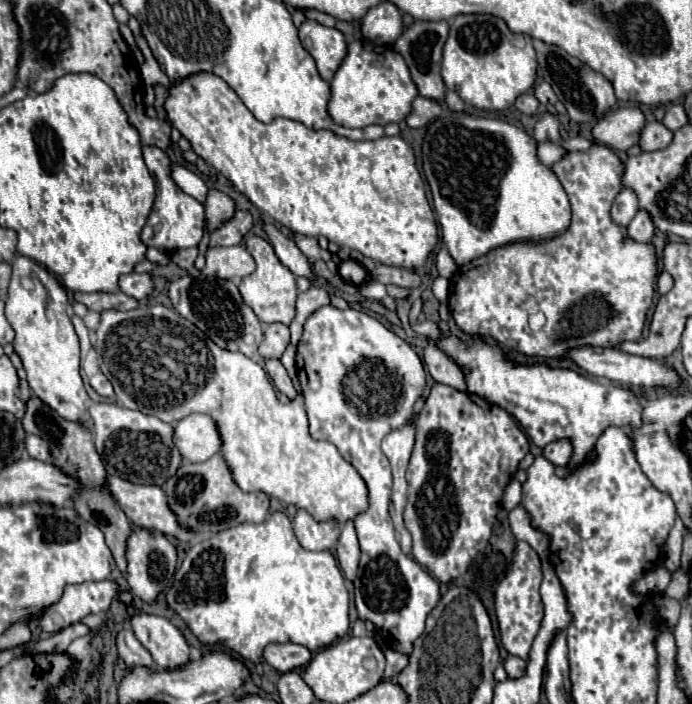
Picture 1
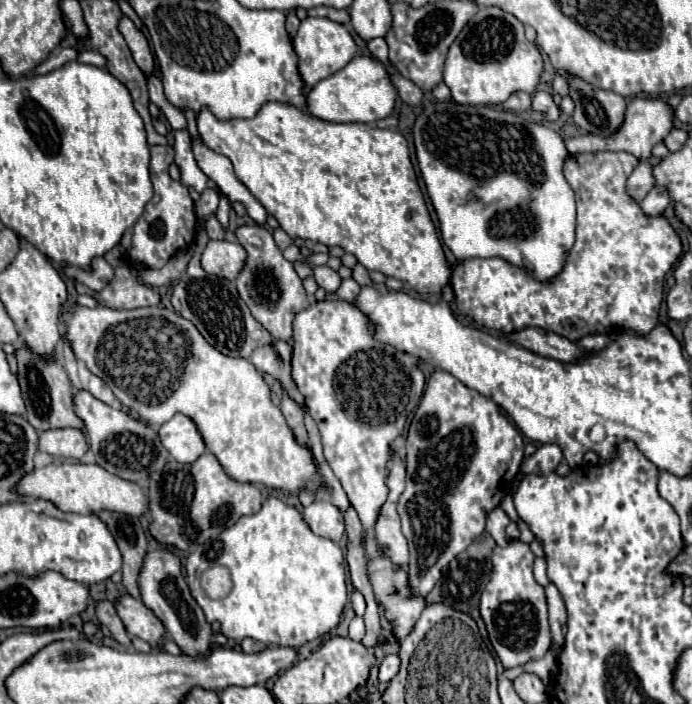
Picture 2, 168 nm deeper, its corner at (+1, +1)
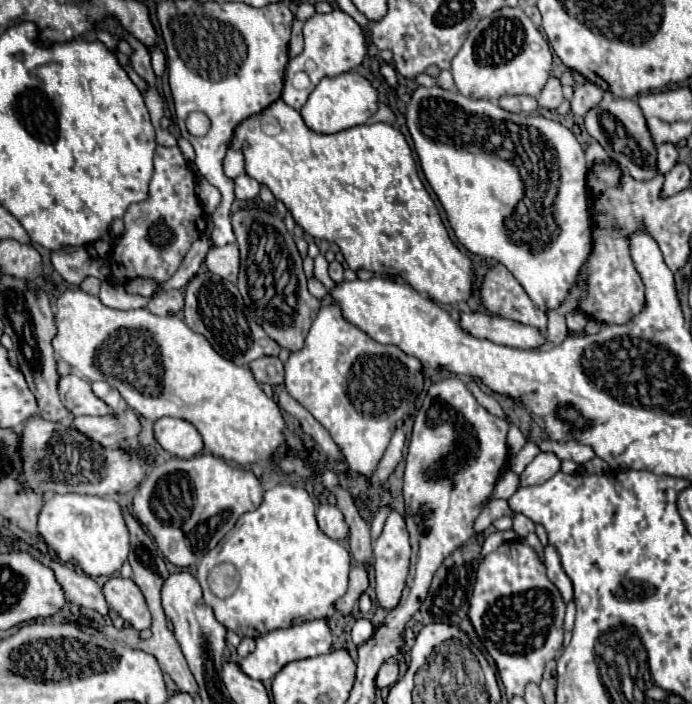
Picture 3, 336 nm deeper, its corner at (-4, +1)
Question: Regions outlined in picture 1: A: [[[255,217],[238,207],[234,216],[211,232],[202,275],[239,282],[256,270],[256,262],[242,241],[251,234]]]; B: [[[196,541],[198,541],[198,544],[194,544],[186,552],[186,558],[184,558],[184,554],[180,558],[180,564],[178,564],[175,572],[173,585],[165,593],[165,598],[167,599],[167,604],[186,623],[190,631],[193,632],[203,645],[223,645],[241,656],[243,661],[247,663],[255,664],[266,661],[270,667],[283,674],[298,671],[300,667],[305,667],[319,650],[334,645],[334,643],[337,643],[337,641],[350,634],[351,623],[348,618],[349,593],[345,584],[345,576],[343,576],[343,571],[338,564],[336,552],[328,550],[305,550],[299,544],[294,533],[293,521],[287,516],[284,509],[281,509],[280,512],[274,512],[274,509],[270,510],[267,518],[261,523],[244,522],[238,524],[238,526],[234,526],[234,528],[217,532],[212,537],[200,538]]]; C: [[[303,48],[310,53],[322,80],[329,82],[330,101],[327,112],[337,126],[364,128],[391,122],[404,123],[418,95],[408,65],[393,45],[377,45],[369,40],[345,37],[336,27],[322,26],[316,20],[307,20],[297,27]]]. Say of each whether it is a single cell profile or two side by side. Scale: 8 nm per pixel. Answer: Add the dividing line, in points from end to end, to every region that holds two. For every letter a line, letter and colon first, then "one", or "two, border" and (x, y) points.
A: two, border (241, 244), (225, 246), (209, 247)
B: two, border (313, 654), (306, 647), (298, 643), (270, 642), (261, 650), (263, 660)
C: two, border (348, 39), (346, 53), (329, 83)

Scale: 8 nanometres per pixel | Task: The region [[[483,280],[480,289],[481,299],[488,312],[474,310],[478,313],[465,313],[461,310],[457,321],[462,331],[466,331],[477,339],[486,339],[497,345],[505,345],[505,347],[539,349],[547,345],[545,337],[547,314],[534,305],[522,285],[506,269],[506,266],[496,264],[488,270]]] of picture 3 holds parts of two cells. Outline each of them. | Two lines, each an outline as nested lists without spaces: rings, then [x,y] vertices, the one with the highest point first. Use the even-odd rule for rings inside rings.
[[[502,264],[486,273],[481,285],[481,299],[489,314],[529,325],[546,334],[547,314],[538,309],[516,277]]]
[[[461,310],[457,320],[462,331],[466,331],[472,337],[518,349],[539,349],[547,345],[545,334],[535,327],[489,312],[474,311],[478,313],[465,313]]]

